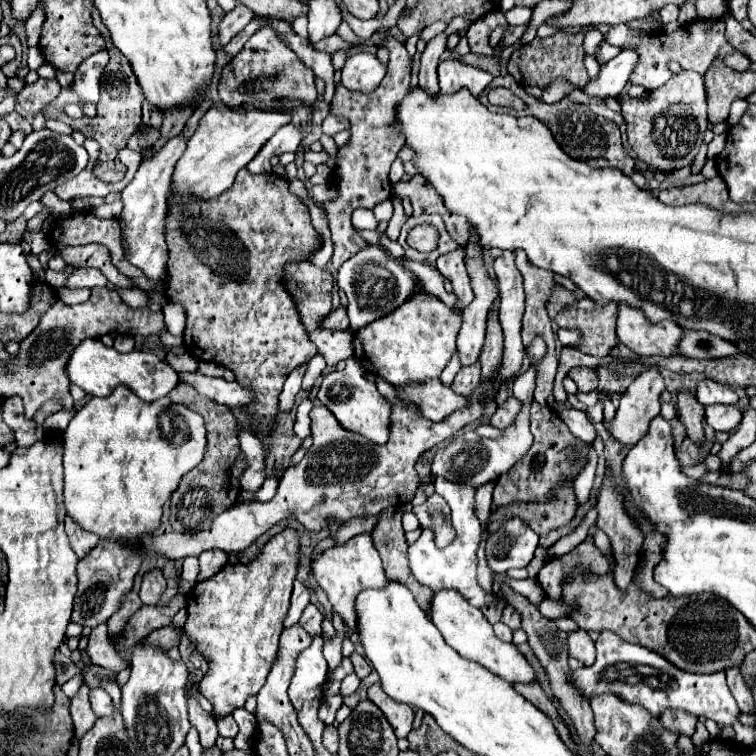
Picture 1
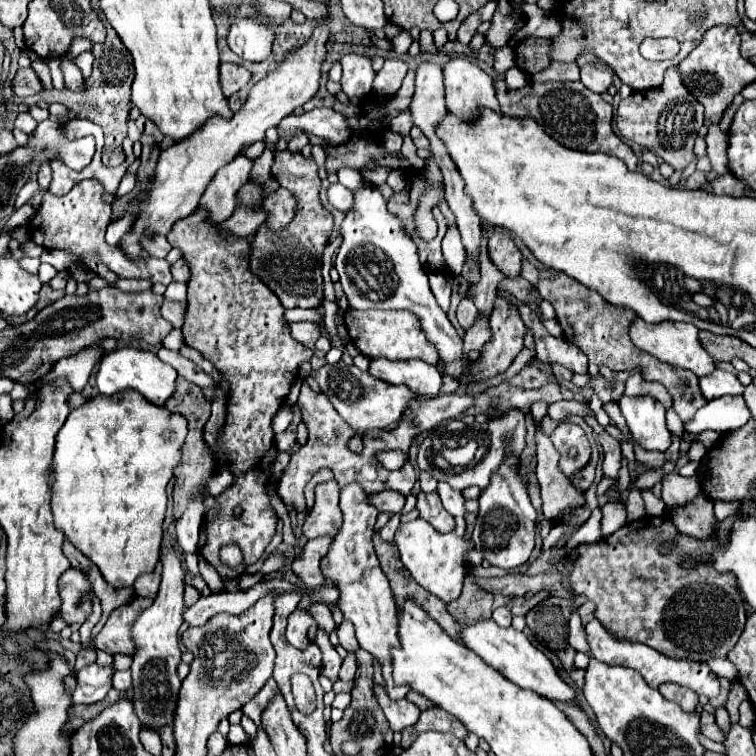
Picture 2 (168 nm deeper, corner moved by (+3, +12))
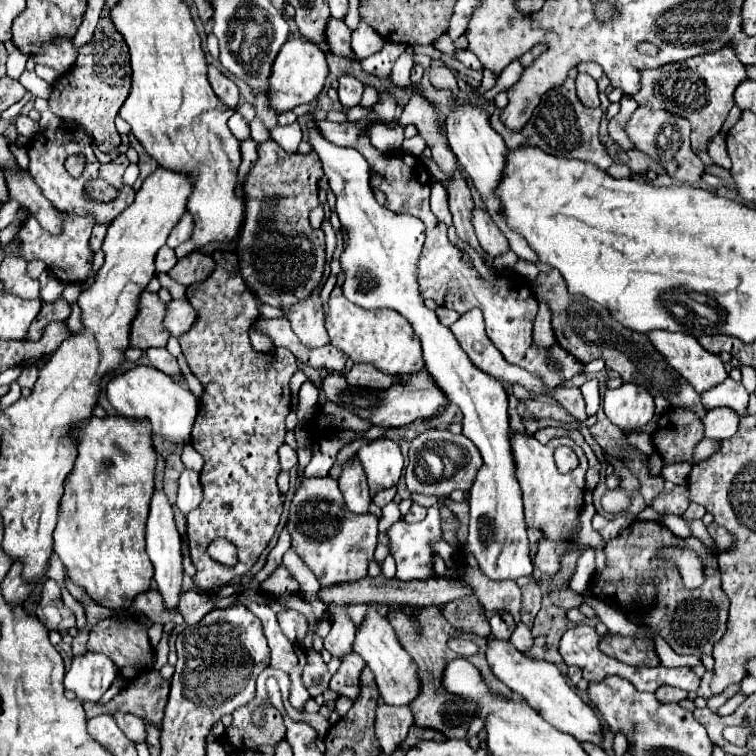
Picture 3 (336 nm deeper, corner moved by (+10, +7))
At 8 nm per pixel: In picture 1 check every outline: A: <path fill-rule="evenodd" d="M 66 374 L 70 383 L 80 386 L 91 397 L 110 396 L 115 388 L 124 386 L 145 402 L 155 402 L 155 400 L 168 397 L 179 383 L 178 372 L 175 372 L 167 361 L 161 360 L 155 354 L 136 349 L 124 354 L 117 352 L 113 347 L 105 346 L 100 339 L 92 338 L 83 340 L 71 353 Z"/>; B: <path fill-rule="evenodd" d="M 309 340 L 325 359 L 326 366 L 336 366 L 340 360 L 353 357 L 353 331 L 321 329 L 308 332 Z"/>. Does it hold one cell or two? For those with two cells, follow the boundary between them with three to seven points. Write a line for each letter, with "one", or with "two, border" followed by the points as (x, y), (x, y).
A: one
B: one

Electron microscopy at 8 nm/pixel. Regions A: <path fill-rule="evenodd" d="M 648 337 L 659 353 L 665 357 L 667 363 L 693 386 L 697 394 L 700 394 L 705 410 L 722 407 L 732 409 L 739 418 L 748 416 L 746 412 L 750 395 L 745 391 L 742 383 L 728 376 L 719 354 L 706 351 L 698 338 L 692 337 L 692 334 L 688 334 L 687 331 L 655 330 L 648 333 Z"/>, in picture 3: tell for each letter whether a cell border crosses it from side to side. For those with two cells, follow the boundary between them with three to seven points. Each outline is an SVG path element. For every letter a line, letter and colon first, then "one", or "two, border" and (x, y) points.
A: two, border (727, 375), (722, 382), (700, 394)

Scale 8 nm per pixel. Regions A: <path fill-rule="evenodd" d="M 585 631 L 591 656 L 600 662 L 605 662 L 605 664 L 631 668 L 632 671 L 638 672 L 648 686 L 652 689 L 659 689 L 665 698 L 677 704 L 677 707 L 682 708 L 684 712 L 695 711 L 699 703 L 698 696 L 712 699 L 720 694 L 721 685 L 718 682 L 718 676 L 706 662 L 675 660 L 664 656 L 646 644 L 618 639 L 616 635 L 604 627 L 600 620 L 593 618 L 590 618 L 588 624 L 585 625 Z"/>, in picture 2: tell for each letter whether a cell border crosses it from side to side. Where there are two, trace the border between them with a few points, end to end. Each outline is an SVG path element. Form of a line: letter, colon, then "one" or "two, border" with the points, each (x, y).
A: two, border (659, 688), (664, 682), (672, 682), (693, 691), (697, 696)

